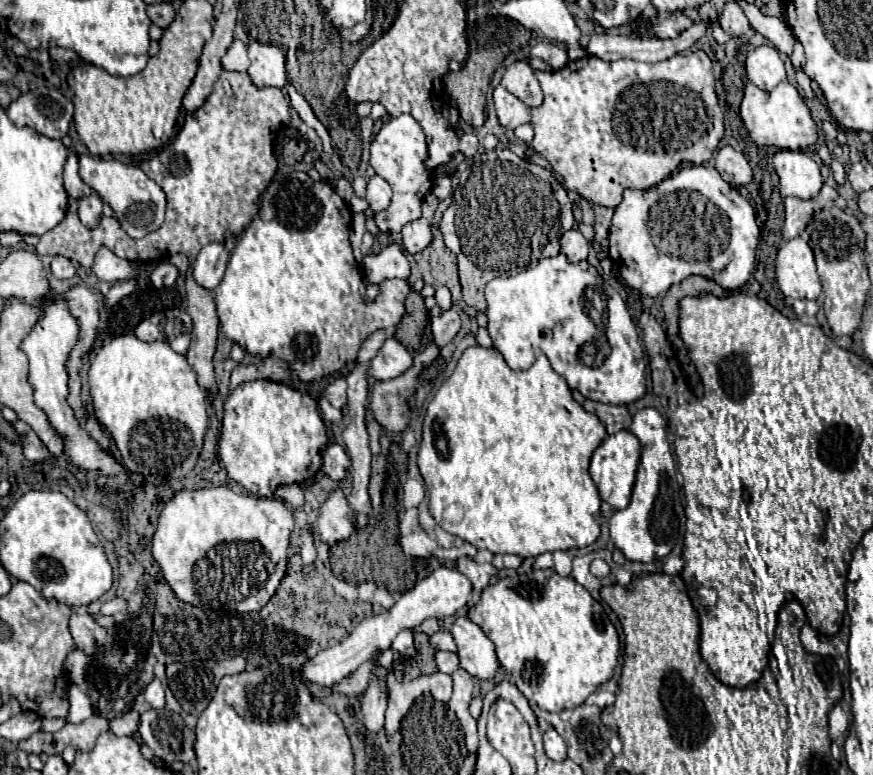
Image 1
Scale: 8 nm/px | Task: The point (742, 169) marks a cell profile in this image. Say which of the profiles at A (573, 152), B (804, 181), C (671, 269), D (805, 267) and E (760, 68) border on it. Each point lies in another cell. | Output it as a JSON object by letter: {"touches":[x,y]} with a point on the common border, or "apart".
{"A":{"touches":[715,153]},"B":"apart","C":{"touches":[722,176]},"D":"apart","E":"apart"}

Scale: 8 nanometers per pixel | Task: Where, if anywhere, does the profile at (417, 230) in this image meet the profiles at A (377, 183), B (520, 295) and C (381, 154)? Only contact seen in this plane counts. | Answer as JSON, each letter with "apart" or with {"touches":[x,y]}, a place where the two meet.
{"A":"apart","B":"apart","C":{"touches":[419,217]}}

